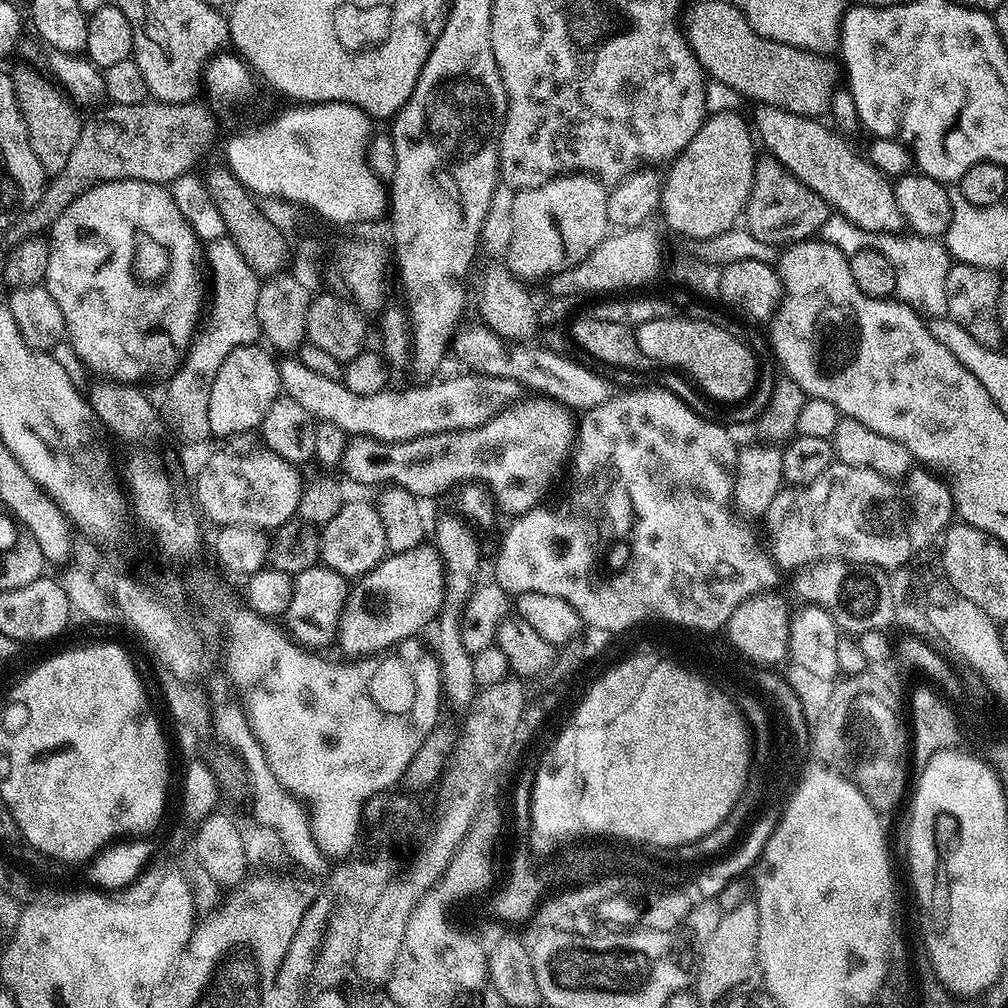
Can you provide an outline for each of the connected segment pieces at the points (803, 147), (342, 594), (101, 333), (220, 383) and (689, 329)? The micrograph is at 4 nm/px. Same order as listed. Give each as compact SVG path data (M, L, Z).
M764 106L759 111L760 113L756 116L756 124L754 120L754 128L758 133L759 143L761 140L769 148L767 151L771 154L771 157L779 161L797 181L804 184L814 194L821 196L828 204L829 209L844 215L849 222L872 233L884 232L892 234L896 232L896 227L901 227L904 224L902 214L898 210L896 189L893 181L884 173L879 172L873 166L872 161L865 158L861 153L860 157L838 133L831 132L826 125L820 124L824 122L811 116L799 116L781 108Z
M315 566L298 573L292 581L290 606L286 613L286 628L291 639L309 650L324 650L327 644L335 645L349 587L345 576L325 566Z
M138 180L93 183L73 197L70 204L62 210L60 217L51 226L47 242L48 265L44 275L44 284L50 290L50 294L54 294L54 302L58 302L58 307L62 309L67 339L78 354L78 358L82 358L89 373L96 375L97 372L100 375L98 377L111 378L116 382L140 382L143 376L148 376L151 372L168 374L180 367L180 361L184 359L188 348L191 347L202 320L202 309L206 304L206 284L205 281L204 284L200 281L200 268L196 265L196 247L198 247L196 234L186 222L186 218L182 218L182 210L174 206L174 198L165 185Z
M254 343L235 348L218 369L218 378L214 378L214 386L210 390L210 430L213 437L255 433L270 404L281 395L277 357L267 347L260 347L259 343Z
M669 314L658 316L655 320L647 320L645 324L635 325L634 331L638 347L642 354L652 360L653 365L665 364L668 368L681 368L702 391L716 400L732 400L740 402L751 396L752 389L758 379L758 367L752 352L732 332L727 332L720 324L711 324L711 319L694 320L687 315L675 316Z

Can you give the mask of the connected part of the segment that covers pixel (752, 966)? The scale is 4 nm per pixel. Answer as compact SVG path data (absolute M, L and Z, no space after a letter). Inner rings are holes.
M745 902L739 904L734 910L723 913L719 917L721 920L712 928L712 933L708 936L708 941L704 944L704 949L698 952L698 963L694 968L694 993L701 1005L716 1004L720 999L731 997L748 979L752 972L757 971L756 962L756 939L758 938L758 910L755 903Z

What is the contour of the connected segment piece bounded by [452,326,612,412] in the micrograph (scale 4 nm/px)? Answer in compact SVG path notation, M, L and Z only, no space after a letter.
M479 326L480 328L470 328L468 330L463 329L459 331L452 343L453 353L470 368L471 371L483 376L490 377L504 377L510 378L512 381L516 381L522 388L532 389L536 394L542 395L547 399L553 399L557 403L563 404L563 406L585 412L589 408L593 408L596 405L601 405L602 402L608 400L608 397L612 394L612 389L609 388L606 381L590 369L546 348L536 348L534 344L511 344L501 339L500 336L494 334L486 326Z

